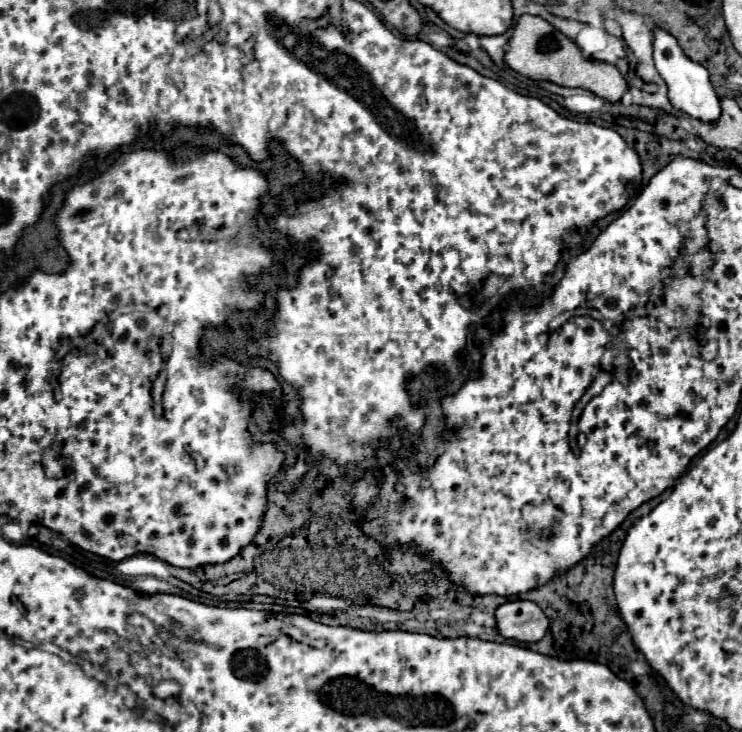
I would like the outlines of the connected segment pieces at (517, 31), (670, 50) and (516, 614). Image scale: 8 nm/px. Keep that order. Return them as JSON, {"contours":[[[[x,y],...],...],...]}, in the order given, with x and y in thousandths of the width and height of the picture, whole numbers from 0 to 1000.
{"contours":[[[[717,19],[701,22],[685,60],[687,66],[679,77],[682,87],[709,107],[736,109],[736,112],[747,112],[765,120],[787,120],[819,139],[833,139],[846,123],[846,115],[830,90],[819,85],[787,79],[782,66],[763,46],[749,41],[739,27],[728,22],[717,22]]],[[[881,36],[879,41],[881,49],[881,87],[887,101],[895,107],[895,112],[900,115],[900,131],[908,148],[930,156],[933,161],[943,161],[943,164],[965,164],[970,158],[970,134],[965,131],[957,109],[954,109],[954,96],[935,85],[933,79],[927,79],[922,74],[922,68],[916,66],[914,55],[895,38]]],[[[690,820],[668,833],[668,858],[674,869],[698,877],[725,877],[733,872],[741,847],[712,820]]]]}

